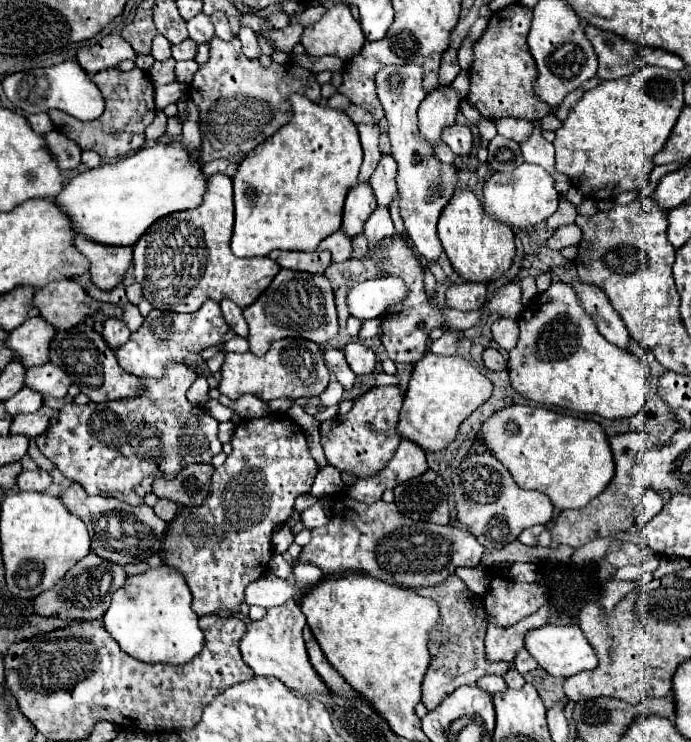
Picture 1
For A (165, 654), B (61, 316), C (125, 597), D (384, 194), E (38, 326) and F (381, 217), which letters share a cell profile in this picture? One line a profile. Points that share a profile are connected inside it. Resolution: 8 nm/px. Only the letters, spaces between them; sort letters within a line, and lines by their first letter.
A C
B
D
E
F

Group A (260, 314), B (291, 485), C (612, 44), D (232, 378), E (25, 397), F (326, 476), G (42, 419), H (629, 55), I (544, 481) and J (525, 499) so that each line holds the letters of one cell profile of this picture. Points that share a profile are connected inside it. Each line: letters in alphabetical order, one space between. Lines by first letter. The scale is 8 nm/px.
A
B
C H
D
E
F
G
I
J

